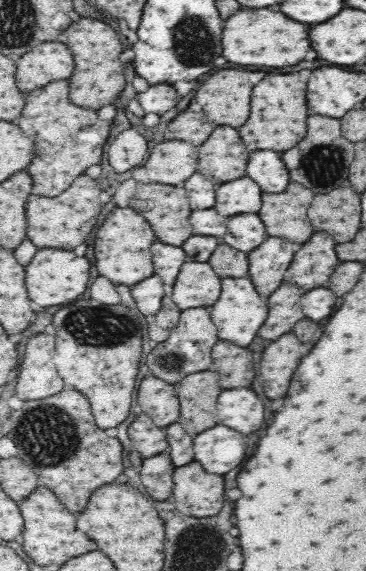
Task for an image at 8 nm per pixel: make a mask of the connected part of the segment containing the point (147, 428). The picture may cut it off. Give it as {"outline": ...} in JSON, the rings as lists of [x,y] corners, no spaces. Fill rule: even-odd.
{"outline":[[[138,415],[138,417],[130,423],[130,427],[128,427],[128,435],[130,435],[130,439],[132,439],[134,449],[136,449],[144,459],[168,449],[168,441],[166,441],[164,429],[158,429],[148,415]]]}

